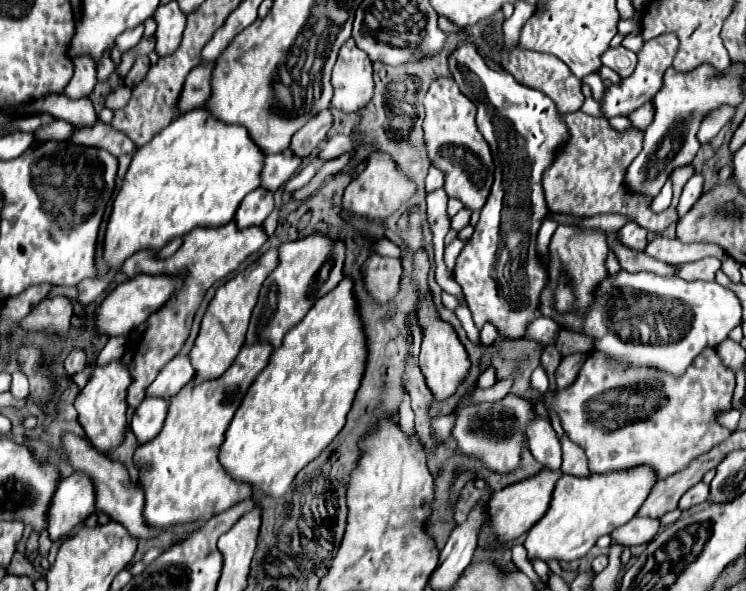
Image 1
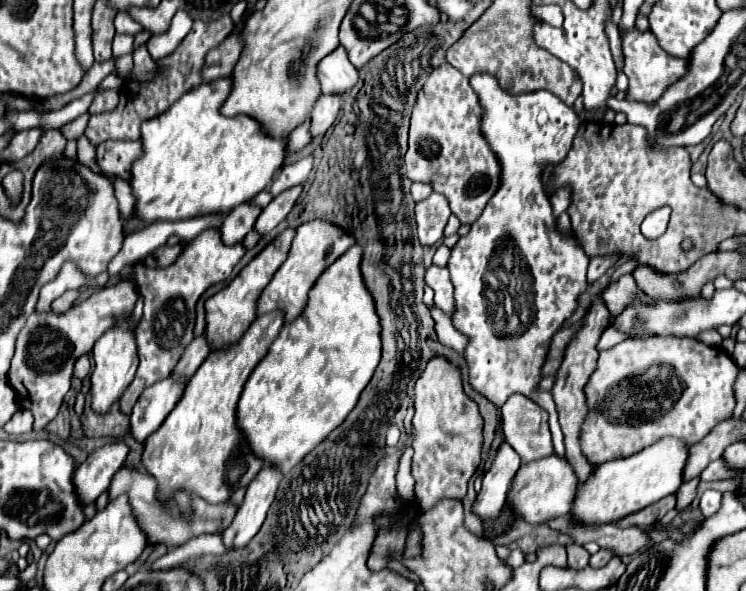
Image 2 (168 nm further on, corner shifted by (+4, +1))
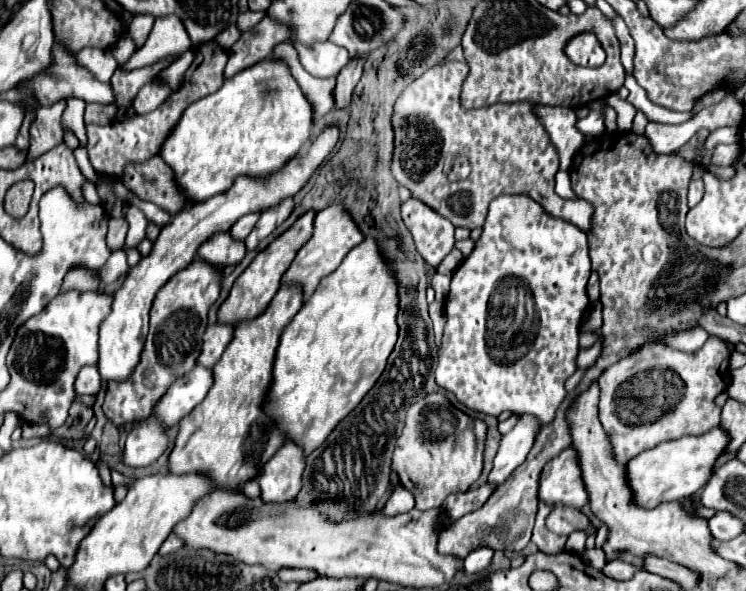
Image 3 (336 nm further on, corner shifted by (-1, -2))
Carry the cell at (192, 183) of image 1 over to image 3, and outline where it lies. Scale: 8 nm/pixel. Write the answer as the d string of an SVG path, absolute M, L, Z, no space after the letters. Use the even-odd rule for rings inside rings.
M265 59L245 71L239 71L235 77L225 79L223 87L217 93L191 103L183 111L179 123L165 137L159 155L173 169L175 183L183 191L187 205L195 205L207 201L217 193L229 191L239 175L265 179L281 171L291 161L291 157L295 157L309 141L311 119L311 105L297 81L291 77L289 67L283 61Z

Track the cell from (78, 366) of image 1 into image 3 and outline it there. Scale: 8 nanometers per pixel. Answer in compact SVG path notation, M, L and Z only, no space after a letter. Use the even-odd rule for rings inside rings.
M87 365L79 371L77 375L77 381L75 381L75 391L79 395L97 395L99 393L99 387L101 387L101 377L99 377L99 371L95 365Z

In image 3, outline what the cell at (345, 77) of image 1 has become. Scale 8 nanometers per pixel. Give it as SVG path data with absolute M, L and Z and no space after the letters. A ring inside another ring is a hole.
M329 41L315 45L313 49L307 49L305 45L295 45L299 51L301 65L305 71L309 71L315 77L327 79L327 77L337 77L337 73L349 63L349 53L347 49L341 49L339 45L333 45Z

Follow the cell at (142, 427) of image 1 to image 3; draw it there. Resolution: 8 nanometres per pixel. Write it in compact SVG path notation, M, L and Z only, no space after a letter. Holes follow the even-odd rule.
M201 365L193 367L185 377L173 381L165 397L155 403L153 417L157 417L157 421L161 421L161 425L167 429L177 425L181 417L185 417L195 405L205 399L211 383L211 371L201 369Z

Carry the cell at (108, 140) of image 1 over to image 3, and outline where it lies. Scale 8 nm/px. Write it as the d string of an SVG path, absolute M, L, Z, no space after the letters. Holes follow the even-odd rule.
M157 155L143 163L129 163L123 171L123 185L171 217L183 209L181 197L177 197L177 189L173 189L173 171Z

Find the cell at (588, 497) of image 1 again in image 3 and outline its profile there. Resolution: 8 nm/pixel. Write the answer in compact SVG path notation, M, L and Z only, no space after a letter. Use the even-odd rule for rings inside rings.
M717 427L713 429L713 433L705 433L701 437L687 435L681 439L665 441L633 457L625 465L627 485L633 493L633 503L643 509L653 509L655 505L661 505L665 501L679 501L697 493L709 481L715 459L725 451L727 439L729 437L725 435L725 431Z

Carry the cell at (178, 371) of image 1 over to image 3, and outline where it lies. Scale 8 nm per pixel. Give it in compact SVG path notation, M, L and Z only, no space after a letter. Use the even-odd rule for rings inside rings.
M209 325L203 335L203 347L201 355L197 357L197 365L203 365L205 369L213 369L213 365L219 361L221 353L229 345L233 337L233 325Z

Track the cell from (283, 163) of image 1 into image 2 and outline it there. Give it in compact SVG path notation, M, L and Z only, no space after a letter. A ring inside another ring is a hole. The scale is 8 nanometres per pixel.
M306 118L304 124L300 124L292 134L288 136L288 150L300 150L310 142L310 118Z

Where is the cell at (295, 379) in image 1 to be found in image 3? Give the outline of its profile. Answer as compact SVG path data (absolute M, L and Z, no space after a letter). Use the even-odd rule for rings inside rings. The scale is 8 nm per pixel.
M367 237L361 245L351 249L345 261L327 277L321 279L313 297L305 301L293 321L283 329L275 365L273 365L273 381L269 385L267 397L263 401L265 413L273 419L273 423L285 433L287 441L297 443L305 455L313 453L325 437L343 421L367 395L367 391L381 377L387 357L393 351L397 341L397 283L389 269L385 269L385 261L377 251L377 243ZM365 365L373 365L375 373L367 373Z

